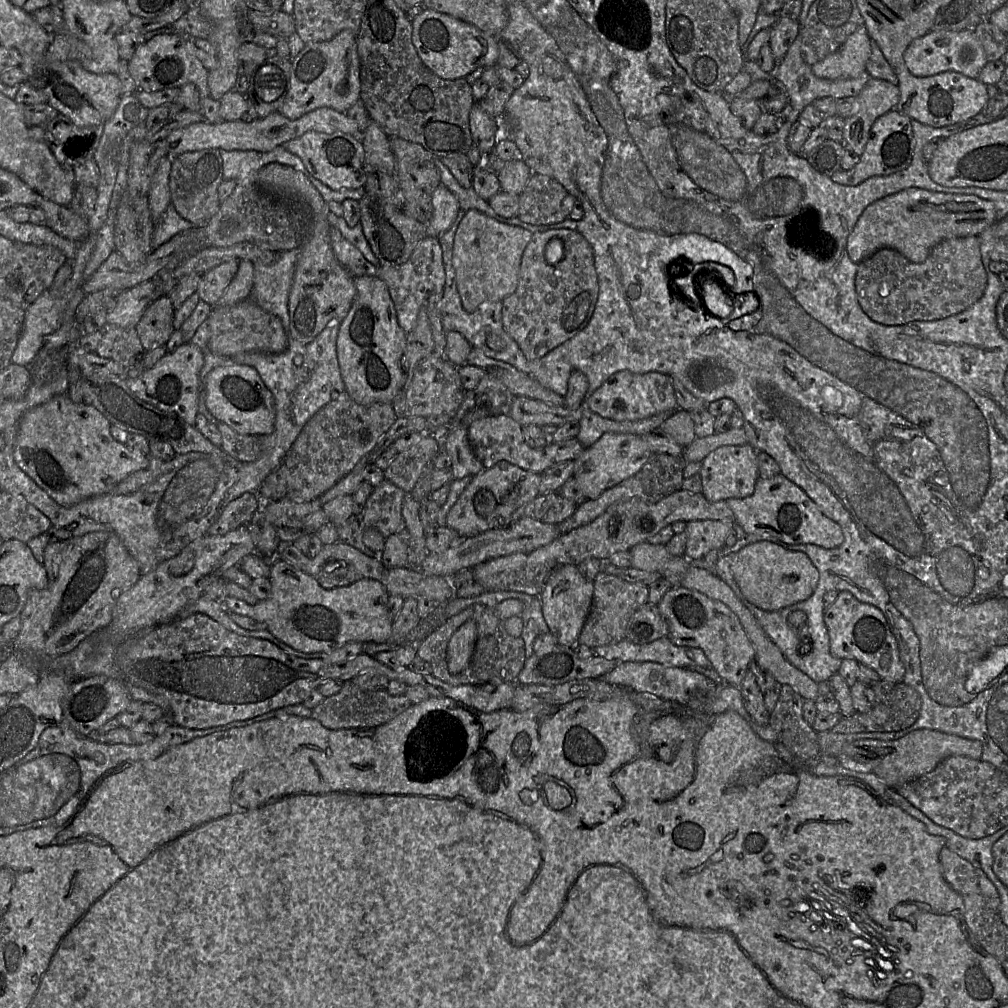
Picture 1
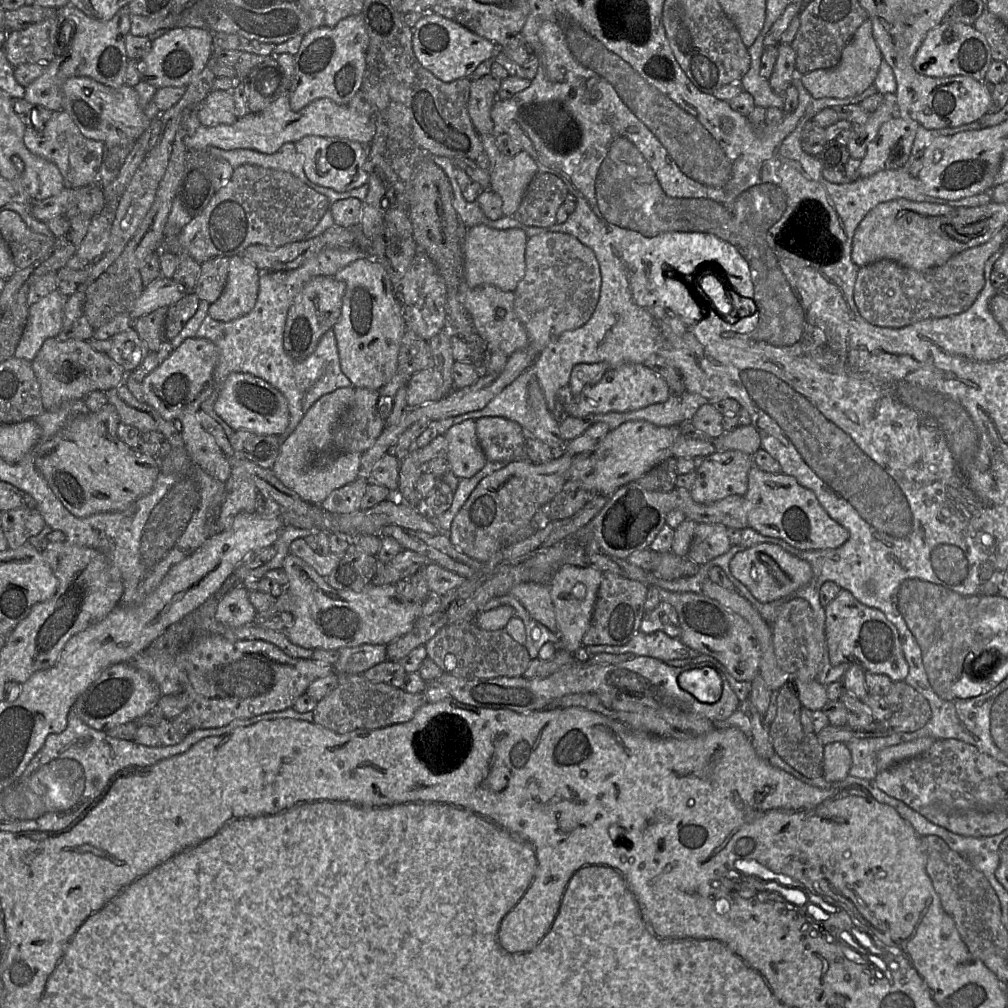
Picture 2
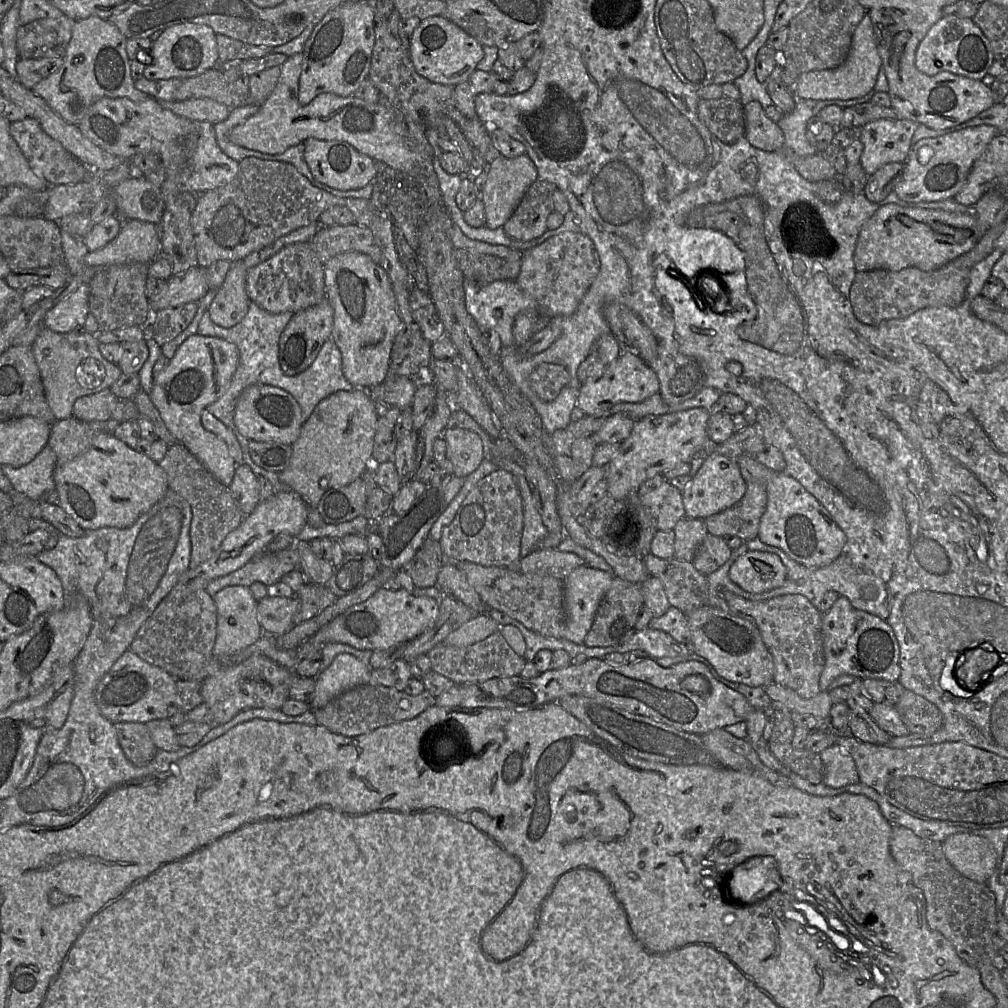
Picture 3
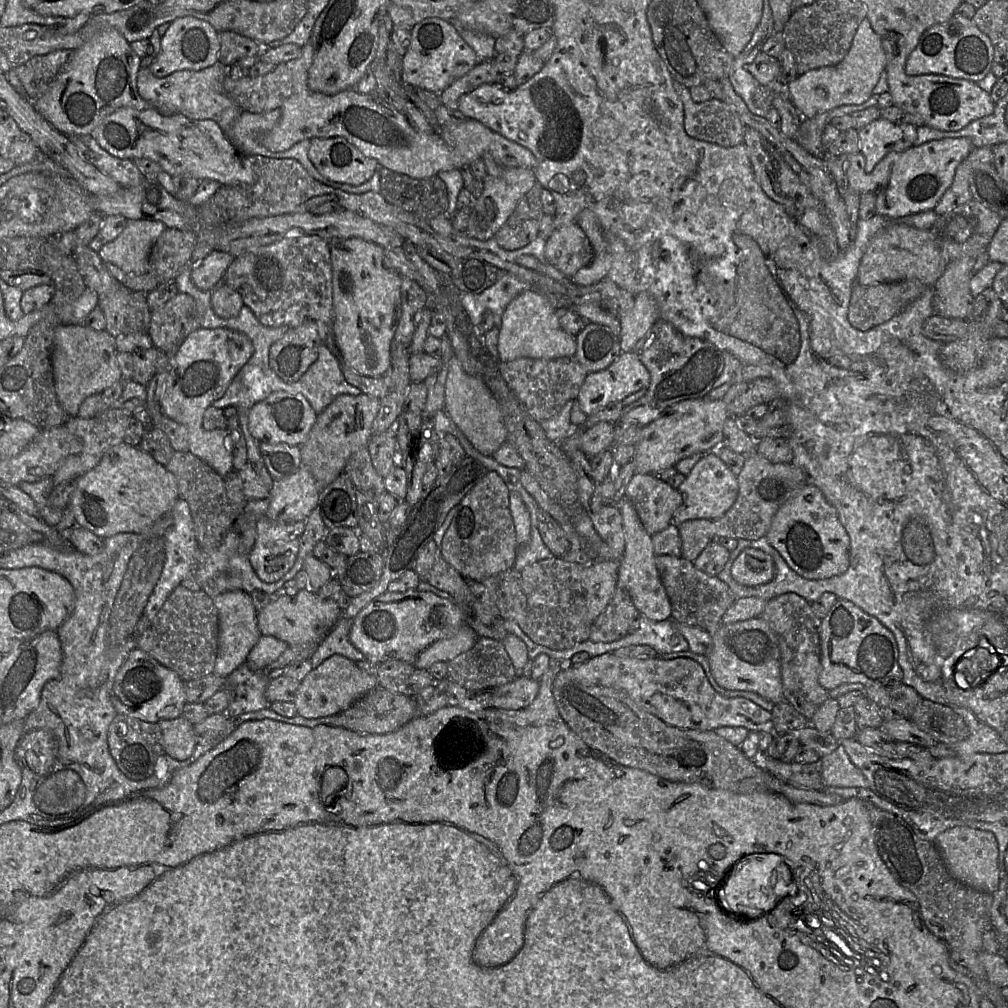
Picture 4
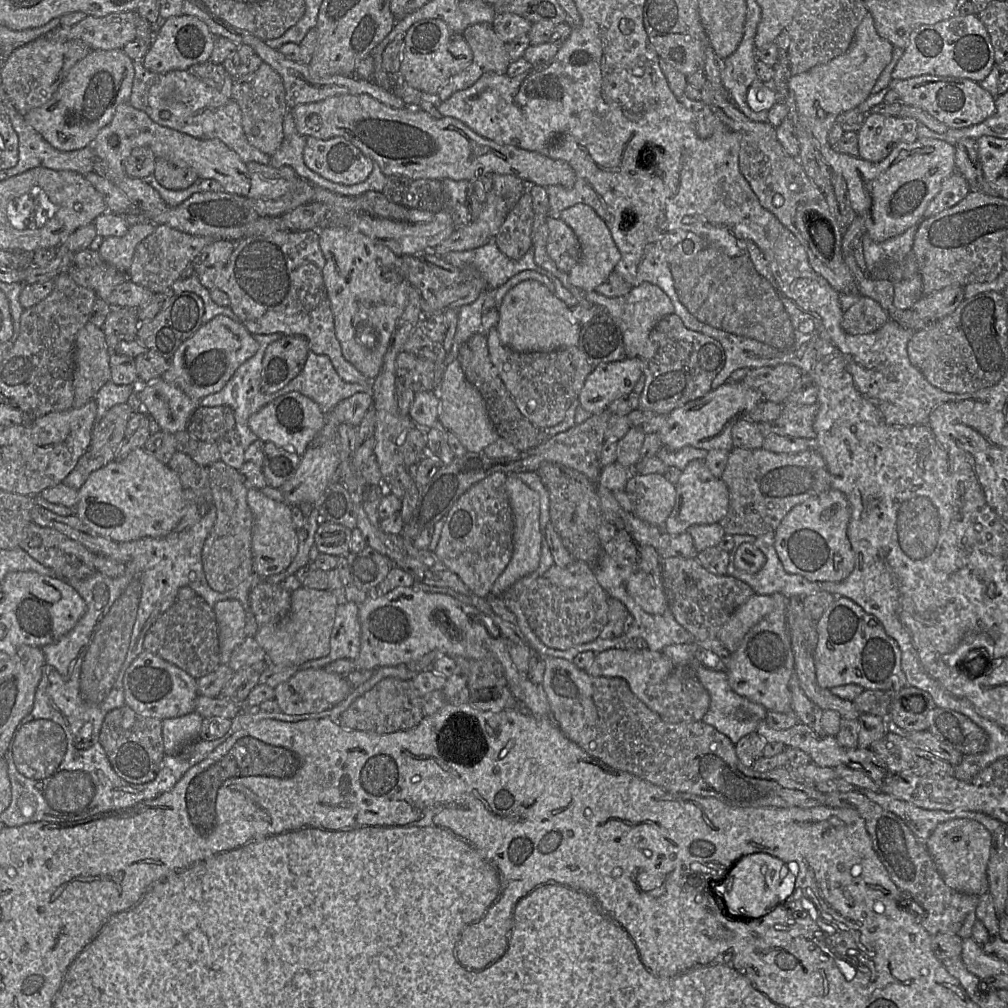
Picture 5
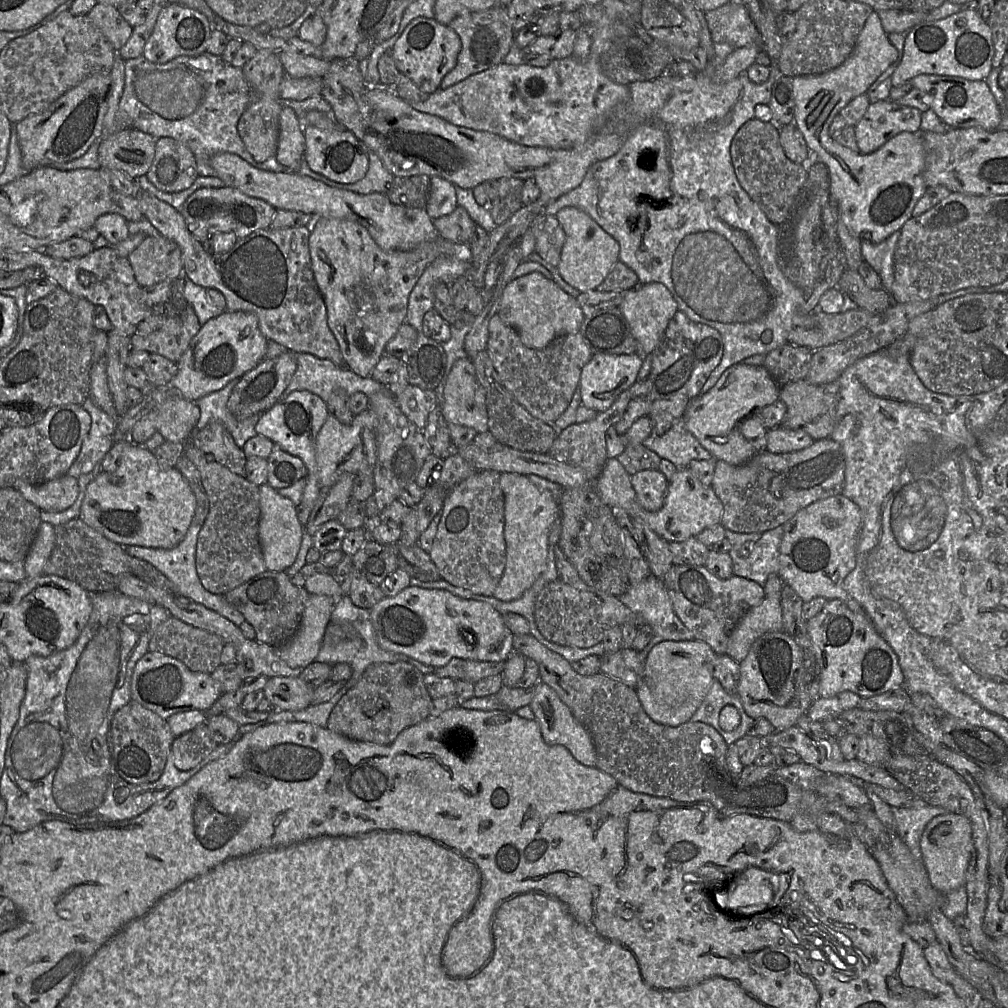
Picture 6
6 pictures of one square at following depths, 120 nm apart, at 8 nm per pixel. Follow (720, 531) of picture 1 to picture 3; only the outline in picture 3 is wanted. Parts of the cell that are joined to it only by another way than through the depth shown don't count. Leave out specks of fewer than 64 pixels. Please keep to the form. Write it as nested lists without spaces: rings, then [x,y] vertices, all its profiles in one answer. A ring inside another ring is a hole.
[[[707,534],[692,561],[695,568],[705,576],[718,570],[731,557],[732,549],[720,536]]]

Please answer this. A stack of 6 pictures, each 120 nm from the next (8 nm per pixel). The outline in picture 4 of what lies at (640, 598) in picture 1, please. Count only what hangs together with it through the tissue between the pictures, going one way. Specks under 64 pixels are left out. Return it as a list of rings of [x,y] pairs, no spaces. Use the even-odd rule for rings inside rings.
[[[616,587],[612,599],[593,622],[588,640],[594,643],[620,640],[628,635],[631,622],[638,616],[630,595]]]

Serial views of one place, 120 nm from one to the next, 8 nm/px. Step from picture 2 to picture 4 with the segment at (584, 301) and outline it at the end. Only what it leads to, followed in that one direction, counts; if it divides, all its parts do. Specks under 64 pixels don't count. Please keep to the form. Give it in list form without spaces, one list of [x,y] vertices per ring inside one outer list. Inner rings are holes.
[[[576,224],[555,229],[547,239],[544,258],[567,278],[590,264],[594,251],[583,230]]]

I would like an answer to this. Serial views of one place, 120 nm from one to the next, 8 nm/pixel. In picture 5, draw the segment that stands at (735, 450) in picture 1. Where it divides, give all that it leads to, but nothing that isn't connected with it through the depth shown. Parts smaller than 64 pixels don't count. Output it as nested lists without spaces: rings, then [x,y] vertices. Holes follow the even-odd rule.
[[[693,460],[681,472],[676,487],[674,508],[663,525],[663,532],[681,535],[694,525],[711,525],[721,521],[728,513],[729,490],[725,482],[715,477],[704,460]]]

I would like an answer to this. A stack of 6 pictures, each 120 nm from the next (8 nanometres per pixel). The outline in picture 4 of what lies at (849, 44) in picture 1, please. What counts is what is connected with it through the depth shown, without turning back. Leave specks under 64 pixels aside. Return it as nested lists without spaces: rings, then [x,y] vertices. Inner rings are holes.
[[[865,17],[859,24],[844,59],[834,66],[809,70],[799,75],[788,83],[787,96],[804,118],[811,119],[842,105],[861,104],[867,101],[873,94],[873,89],[885,68],[886,54],[882,47],[882,39]]]

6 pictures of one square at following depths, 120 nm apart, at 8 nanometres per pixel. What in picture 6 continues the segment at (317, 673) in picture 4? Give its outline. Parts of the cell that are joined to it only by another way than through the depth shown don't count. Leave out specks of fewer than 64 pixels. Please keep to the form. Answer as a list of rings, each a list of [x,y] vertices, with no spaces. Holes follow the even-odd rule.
[[[298,677],[269,678],[263,689],[265,699],[278,711],[300,711],[311,705],[314,687]]]

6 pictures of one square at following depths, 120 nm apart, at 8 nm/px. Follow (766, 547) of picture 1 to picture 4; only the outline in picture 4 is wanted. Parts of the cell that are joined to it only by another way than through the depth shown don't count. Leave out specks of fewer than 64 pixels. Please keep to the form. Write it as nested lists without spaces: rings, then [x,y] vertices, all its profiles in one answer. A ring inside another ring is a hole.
[[[746,548],[734,560],[731,576],[744,586],[764,585],[772,581],[775,576],[774,561],[761,550]]]

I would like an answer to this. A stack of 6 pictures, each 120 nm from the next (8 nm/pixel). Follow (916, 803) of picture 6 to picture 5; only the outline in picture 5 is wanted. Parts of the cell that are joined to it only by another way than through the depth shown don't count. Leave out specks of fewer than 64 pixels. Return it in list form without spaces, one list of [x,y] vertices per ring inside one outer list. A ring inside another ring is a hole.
[[[858,789],[858,792],[875,802],[883,809],[890,811],[901,818],[910,828],[916,839],[926,844],[936,827],[951,819],[974,820],[987,828],[991,833],[1001,826],[1006,826],[999,820],[982,812],[957,809],[954,811],[928,810],[900,800],[894,796],[881,792],[872,792],[867,789]]]

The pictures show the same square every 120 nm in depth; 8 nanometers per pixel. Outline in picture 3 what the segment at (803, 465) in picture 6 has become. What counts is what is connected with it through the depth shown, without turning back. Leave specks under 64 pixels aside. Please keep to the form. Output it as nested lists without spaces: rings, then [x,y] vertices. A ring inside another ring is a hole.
[[[747,483],[746,493],[739,502],[704,519],[708,533],[720,537],[737,536],[743,541],[757,538],[767,498],[763,484]]]

